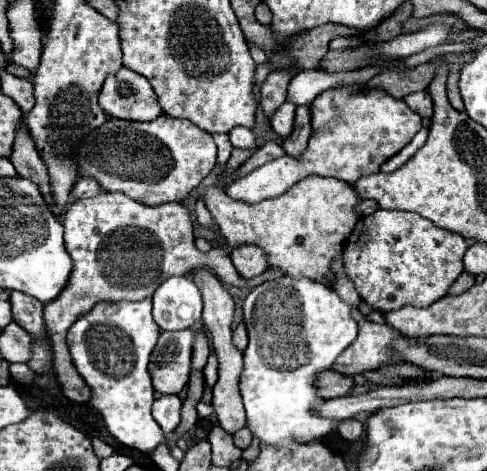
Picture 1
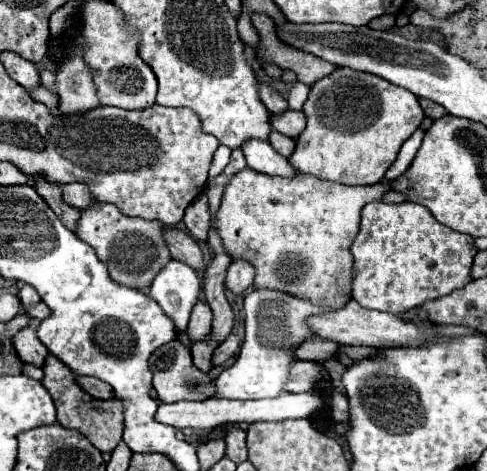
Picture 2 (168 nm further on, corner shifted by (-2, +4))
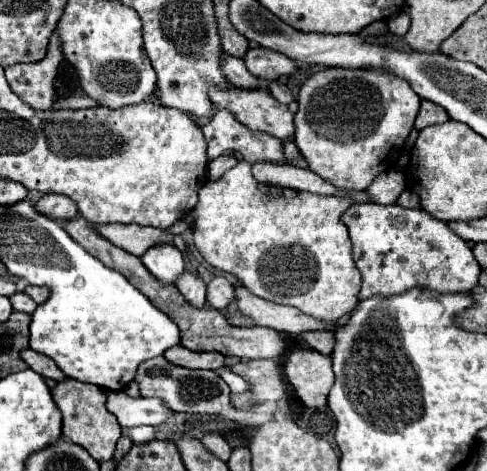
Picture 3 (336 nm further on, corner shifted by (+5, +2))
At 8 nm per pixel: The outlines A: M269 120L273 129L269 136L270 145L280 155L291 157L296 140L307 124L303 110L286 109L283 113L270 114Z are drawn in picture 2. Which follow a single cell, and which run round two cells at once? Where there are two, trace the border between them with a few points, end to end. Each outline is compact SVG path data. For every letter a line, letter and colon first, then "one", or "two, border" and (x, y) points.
A: two, border (273, 130), (277, 130), (295, 140)

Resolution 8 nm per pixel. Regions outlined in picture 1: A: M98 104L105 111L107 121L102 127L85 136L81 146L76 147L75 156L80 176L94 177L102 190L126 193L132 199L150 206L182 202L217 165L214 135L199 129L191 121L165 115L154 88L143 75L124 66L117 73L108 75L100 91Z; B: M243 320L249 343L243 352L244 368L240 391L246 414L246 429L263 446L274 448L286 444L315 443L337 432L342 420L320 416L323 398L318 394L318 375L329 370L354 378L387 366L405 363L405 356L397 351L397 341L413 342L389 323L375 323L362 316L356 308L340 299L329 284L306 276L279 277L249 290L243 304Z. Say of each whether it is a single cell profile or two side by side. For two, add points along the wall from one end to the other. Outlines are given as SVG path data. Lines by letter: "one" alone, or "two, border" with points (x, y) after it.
A: two, border (164, 115), (162, 114), (149, 121), (107, 118)
B: two, border (355, 309), (352, 315), (358, 325), (356, 337), (337, 357), (331, 367), (332, 369)

